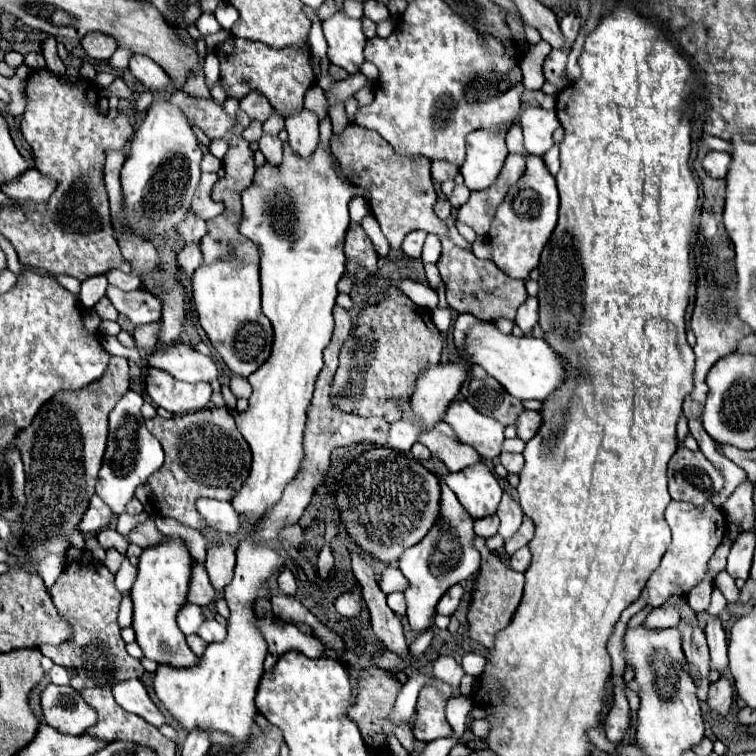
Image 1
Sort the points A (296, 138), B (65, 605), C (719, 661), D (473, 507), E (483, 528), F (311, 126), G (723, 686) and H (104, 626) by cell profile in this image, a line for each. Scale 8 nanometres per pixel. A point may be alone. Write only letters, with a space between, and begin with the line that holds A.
A F
B H
C
D
E
G

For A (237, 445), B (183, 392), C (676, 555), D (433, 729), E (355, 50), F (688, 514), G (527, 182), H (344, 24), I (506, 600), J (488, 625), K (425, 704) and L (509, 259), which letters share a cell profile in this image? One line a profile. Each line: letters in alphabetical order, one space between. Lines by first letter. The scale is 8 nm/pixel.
A
B
C F
D K
E H
G L
I J

